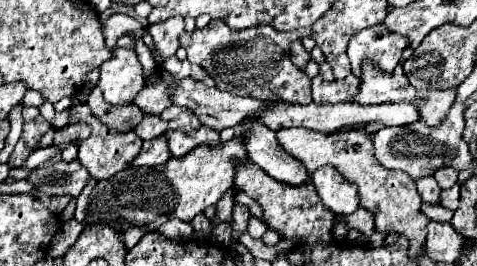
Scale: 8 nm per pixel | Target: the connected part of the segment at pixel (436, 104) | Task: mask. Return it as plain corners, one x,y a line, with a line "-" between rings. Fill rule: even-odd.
455,87
447,89
447,91
425,91
427,101
423,103
423,111
421,111
421,121
425,121
427,127
439,127
441,121
445,121
447,117
447,109
451,109
451,105
455,103

